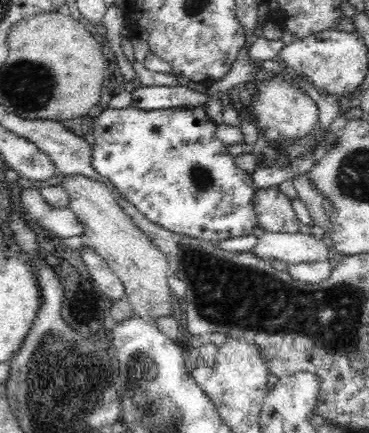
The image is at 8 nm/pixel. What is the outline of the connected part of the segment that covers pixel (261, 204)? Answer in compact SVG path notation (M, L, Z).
M278 186L257 189L252 204L259 226L275 233L296 234L303 229L291 201Z

